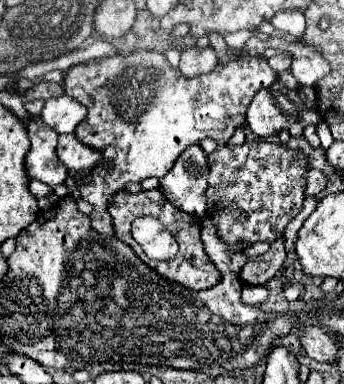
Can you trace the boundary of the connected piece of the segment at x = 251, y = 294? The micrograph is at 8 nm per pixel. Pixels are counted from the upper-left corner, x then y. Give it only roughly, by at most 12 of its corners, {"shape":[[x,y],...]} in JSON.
{"shape":[[245,285],[241,301],[259,305],[266,301],[268,292],[263,286]]}

